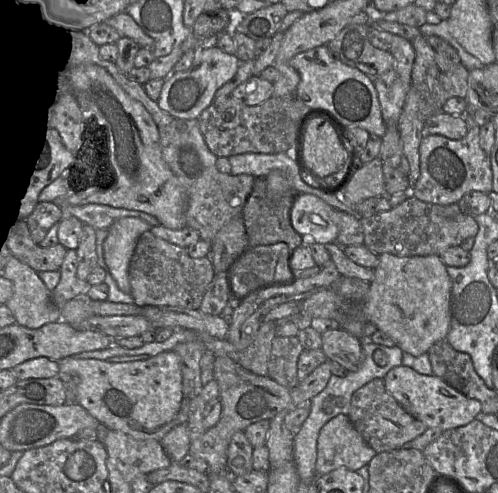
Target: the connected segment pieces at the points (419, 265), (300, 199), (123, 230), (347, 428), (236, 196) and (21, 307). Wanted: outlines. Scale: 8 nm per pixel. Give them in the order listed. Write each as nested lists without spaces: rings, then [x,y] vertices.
[[[439,255],[378,256],[374,278],[364,303],[367,322],[386,333],[403,352],[420,356],[435,343],[446,340],[450,328],[452,280]]]
[[[300,193],[295,198],[290,210],[290,222],[293,229],[306,240],[312,240],[320,244],[336,242],[338,236],[337,225],[331,219],[331,212],[335,210],[324,200],[309,193]]]
[[[124,217],[116,220],[103,243],[103,256],[109,271],[119,289],[131,292],[129,283],[129,263],[139,236],[152,226],[137,217]]]
[[[338,414],[320,430],[317,439],[316,476],[338,468],[357,471],[377,453],[364,441],[348,415]]]
[[[174,118],[168,125],[158,127],[158,130],[162,157],[187,192],[187,226],[198,231],[200,239],[212,242],[224,225],[240,217],[255,177],[218,171],[215,166],[217,157],[207,147],[197,119]]]
[[[15,258],[5,271],[12,284],[12,297],[7,307],[17,325],[29,329],[61,320],[61,312],[52,298],[51,292],[29,265]]]

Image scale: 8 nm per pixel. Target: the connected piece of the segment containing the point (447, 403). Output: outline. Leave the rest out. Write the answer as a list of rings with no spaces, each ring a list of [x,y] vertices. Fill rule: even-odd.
[[[399,365],[383,378],[386,391],[413,417],[427,427],[449,430],[465,426],[481,413],[481,403],[460,393],[435,375],[423,375],[414,369]]]

